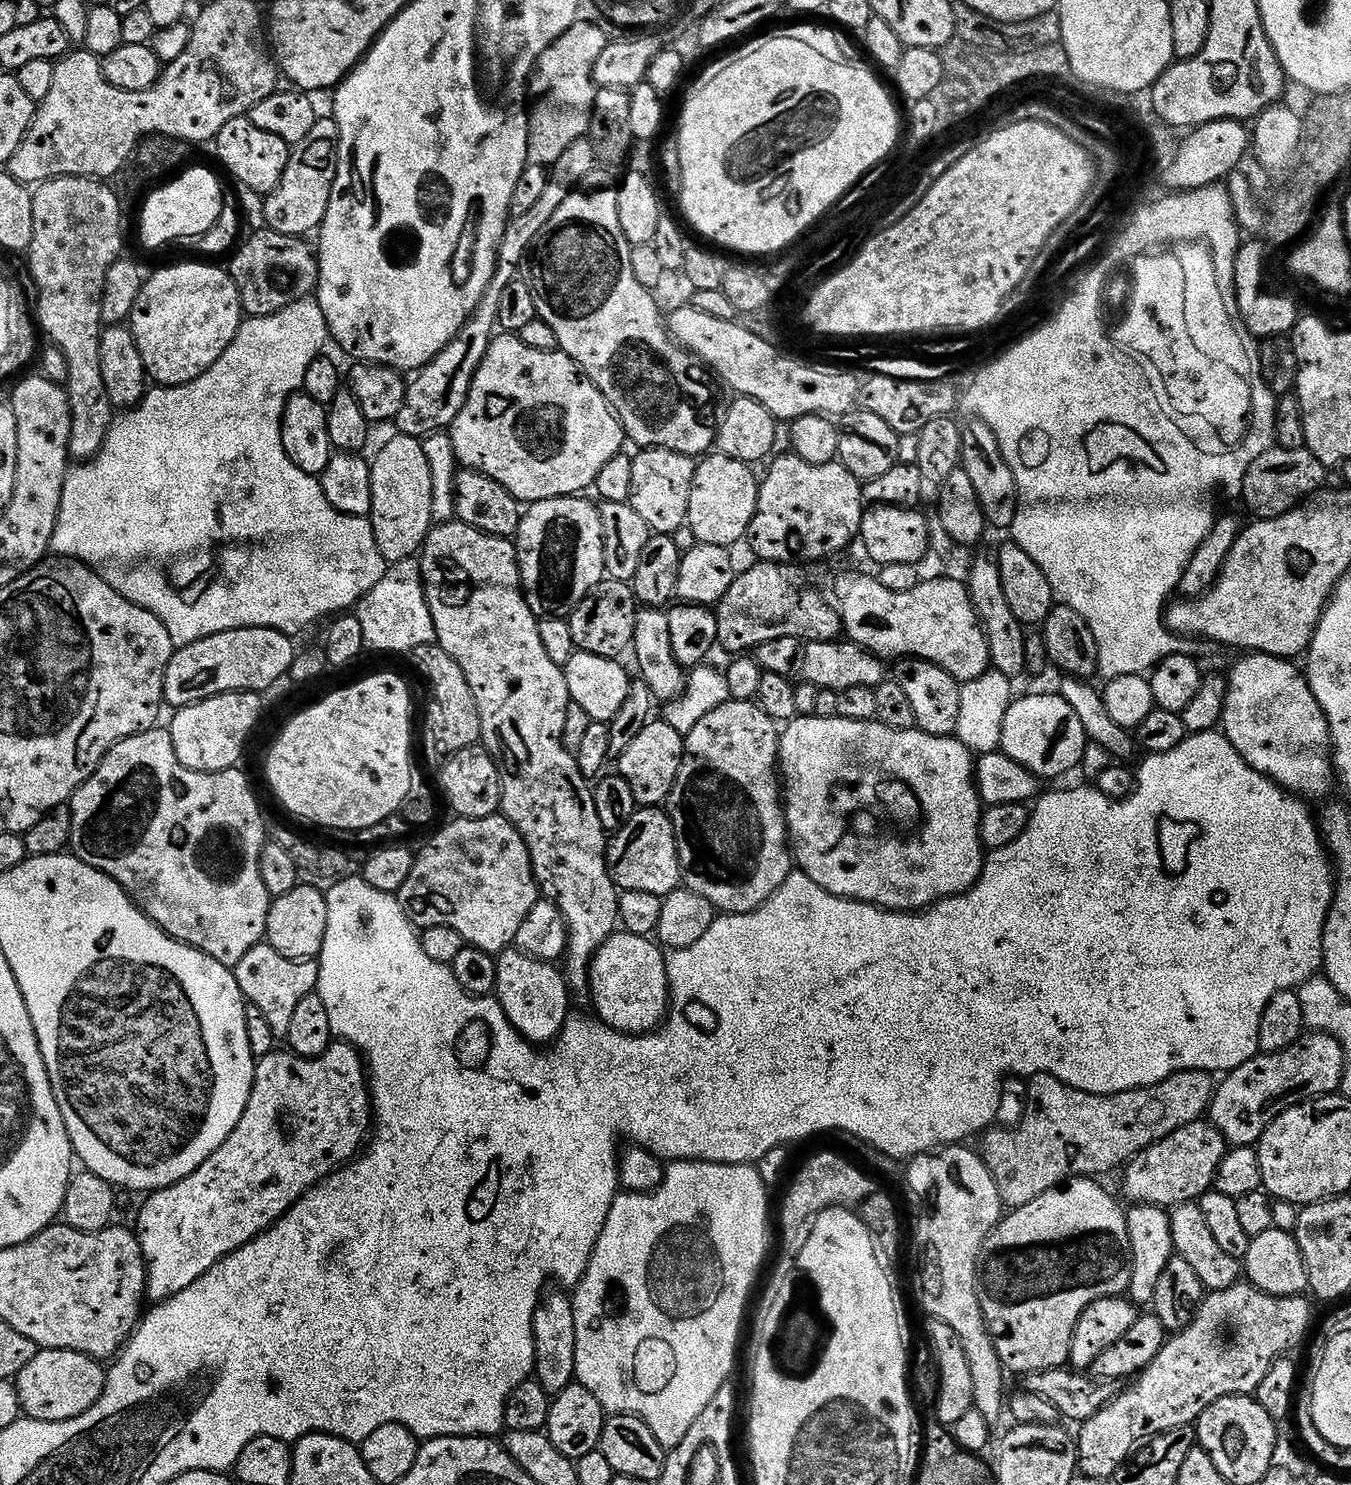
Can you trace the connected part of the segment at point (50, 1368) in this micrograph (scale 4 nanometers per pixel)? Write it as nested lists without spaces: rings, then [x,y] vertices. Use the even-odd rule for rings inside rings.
[[[68,1348],[37,1351],[35,1358],[14,1376],[21,1413],[34,1420],[67,1420],[91,1408],[104,1393],[106,1379],[105,1369],[96,1364],[99,1363],[93,1357]]]

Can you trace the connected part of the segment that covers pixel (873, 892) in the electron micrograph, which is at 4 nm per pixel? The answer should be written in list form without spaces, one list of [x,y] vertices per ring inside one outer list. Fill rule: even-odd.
[[[818,714],[793,717],[794,720],[789,722],[781,734],[778,744],[776,770],[780,781],[785,824],[788,827],[790,846],[797,867],[812,876],[825,890],[833,892],[834,895],[865,902],[884,900],[884,896],[888,896],[888,892],[896,892],[896,904],[900,904],[900,900],[928,900],[928,896],[932,896],[932,892],[952,892],[952,888],[964,888],[964,884],[944,884],[944,880],[952,880],[952,876],[960,876],[960,872],[968,872],[968,880],[980,879],[982,871],[980,819],[983,816],[984,807],[981,804],[981,789],[979,785],[976,786],[976,776],[972,764],[973,753],[968,751],[964,744],[953,735],[934,736],[913,726],[899,729],[895,733],[896,748],[886,753],[884,760],[873,761],[866,758],[864,753],[858,753],[853,746],[868,747],[872,750],[882,747],[892,735],[889,726],[873,717],[848,719],[837,714],[831,714],[828,718],[822,717]]]

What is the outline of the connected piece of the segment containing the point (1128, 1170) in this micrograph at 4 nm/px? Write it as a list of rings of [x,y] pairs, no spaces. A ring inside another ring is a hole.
[[[1194,1124],[1185,1130],[1152,1144],[1147,1150],[1138,1153],[1123,1167],[1124,1192],[1129,1201],[1139,1205],[1156,1205],[1163,1208],[1175,1207],[1181,1201],[1179,1193],[1192,1182],[1190,1176],[1198,1160],[1198,1152],[1208,1164],[1217,1165],[1227,1153],[1228,1146],[1216,1127]]]

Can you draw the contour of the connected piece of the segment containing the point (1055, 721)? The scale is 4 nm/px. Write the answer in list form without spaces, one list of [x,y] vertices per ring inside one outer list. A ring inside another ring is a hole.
[[[1034,692],[1032,696],[1026,696],[1022,700],[1015,699],[1007,708],[1006,718],[1003,719],[1003,730],[1000,735],[1001,753],[1006,753],[1008,759],[1030,770],[1040,778],[1050,780],[1060,778],[1073,769],[1076,770],[1082,760],[1085,750],[1090,743],[1089,733],[1076,714],[1076,710],[1062,696],[1057,694],[1044,694]]]

